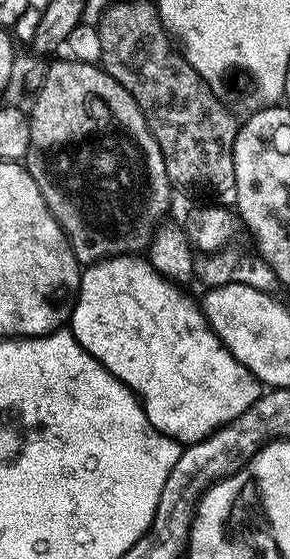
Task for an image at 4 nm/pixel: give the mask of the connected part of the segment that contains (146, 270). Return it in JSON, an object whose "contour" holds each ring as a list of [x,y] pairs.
{"contour":[[[134,253],[112,255],[89,264],[82,273],[78,300],[68,329],[78,344],[96,357],[125,387],[138,396],[151,425],[183,445],[198,443],[240,417],[260,396],[258,378],[248,370],[210,328],[199,300],[158,272],[149,258]]]}

